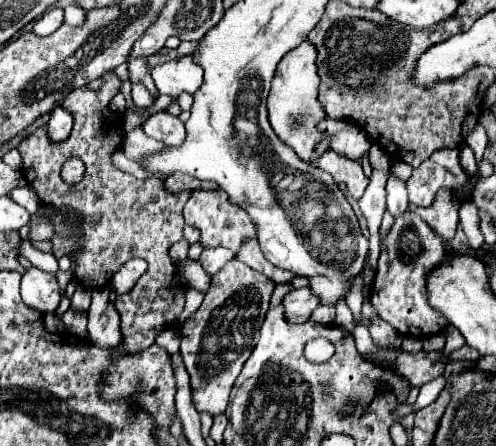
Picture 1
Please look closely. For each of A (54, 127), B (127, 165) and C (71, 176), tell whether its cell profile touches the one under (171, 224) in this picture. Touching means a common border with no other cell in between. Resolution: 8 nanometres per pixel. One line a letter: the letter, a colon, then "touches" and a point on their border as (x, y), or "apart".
A: touches (70, 132)
B: touches (124, 171)
C: touches (65, 163)

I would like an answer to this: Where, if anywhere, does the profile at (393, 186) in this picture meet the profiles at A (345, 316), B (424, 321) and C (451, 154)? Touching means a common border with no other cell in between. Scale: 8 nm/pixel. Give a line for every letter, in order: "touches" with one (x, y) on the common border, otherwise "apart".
A: apart
B: touches (400, 212)
C: touches (407, 192)

